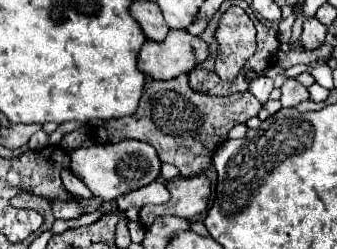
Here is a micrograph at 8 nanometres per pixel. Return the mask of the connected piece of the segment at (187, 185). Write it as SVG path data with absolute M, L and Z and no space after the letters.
M205 175L181 177L167 183L171 199L163 205L145 205L141 209L141 223L147 227L159 215L177 215L183 219L195 219L207 209L211 181Z

